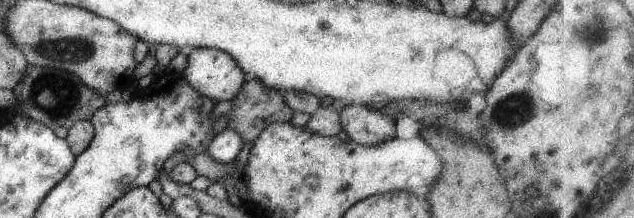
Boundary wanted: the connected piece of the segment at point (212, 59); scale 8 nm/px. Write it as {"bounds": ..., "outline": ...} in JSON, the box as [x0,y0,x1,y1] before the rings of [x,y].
{"bounds":[182,47,248,102],"outline":[[[208,47],[186,52],[188,65],[182,74],[202,97],[218,102],[236,99],[248,78],[228,53]]]}

